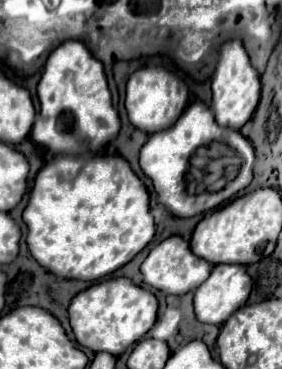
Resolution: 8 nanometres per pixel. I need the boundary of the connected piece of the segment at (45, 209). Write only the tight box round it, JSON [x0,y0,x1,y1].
[23,155,155,281]

